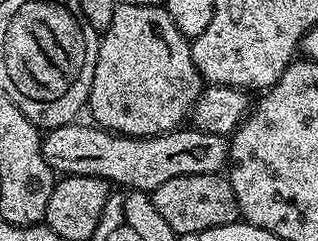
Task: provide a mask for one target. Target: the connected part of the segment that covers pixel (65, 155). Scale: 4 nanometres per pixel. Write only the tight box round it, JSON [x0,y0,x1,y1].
[42,123,228,195]

